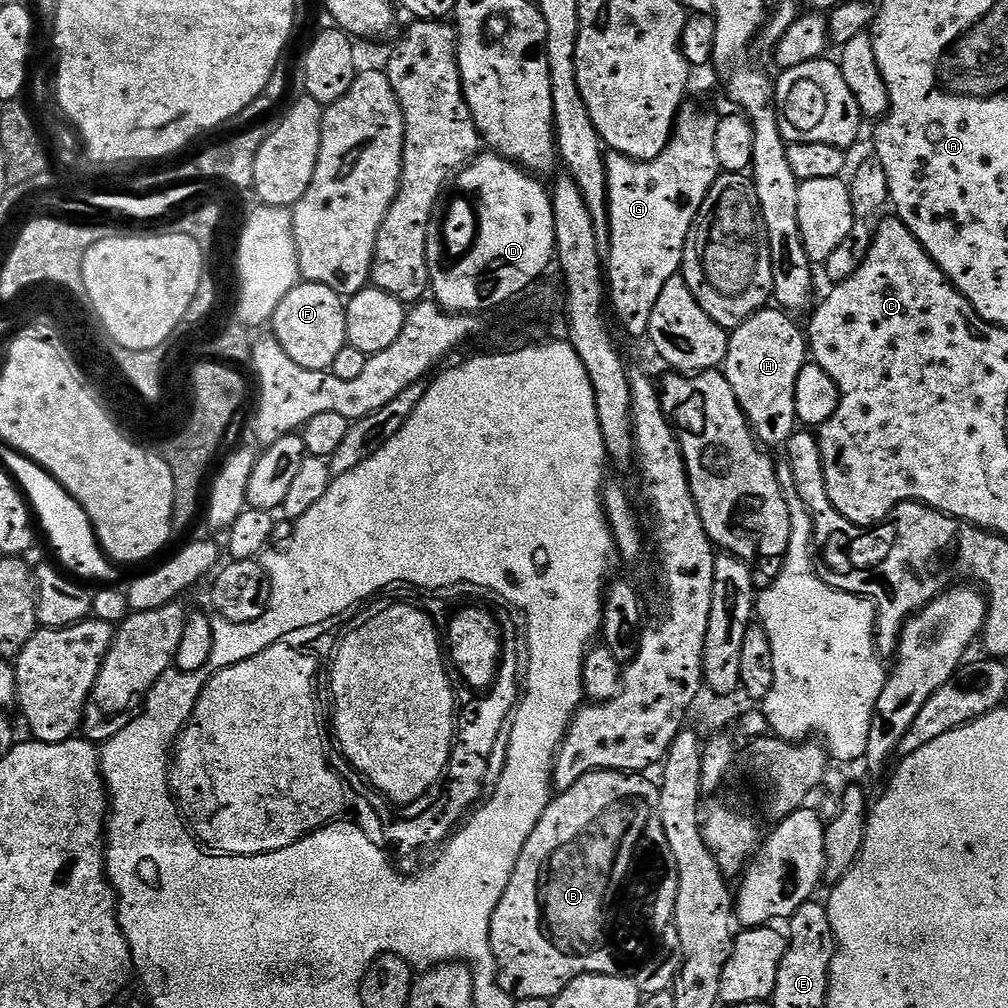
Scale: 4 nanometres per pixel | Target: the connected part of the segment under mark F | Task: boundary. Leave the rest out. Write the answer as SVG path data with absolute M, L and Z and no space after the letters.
M297 283L278 302L278 310L274 310L270 321L271 335L302 366L311 372L328 372L331 369L334 357L348 343L346 338L346 300L339 296L330 286L321 284Z

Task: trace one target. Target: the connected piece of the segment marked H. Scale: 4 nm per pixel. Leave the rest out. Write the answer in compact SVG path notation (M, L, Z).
M776 306L756 312L749 320L731 329L728 353L722 365L723 374L734 390L756 440L769 449L779 444L780 447L787 445L798 428L795 383L809 359L810 345L805 329L799 328L791 319L795 320Z

